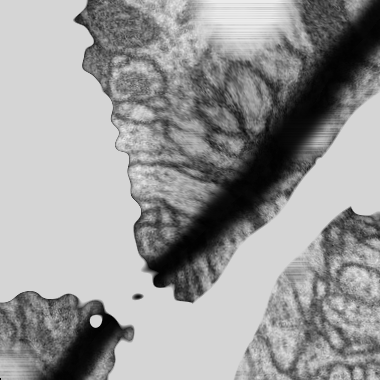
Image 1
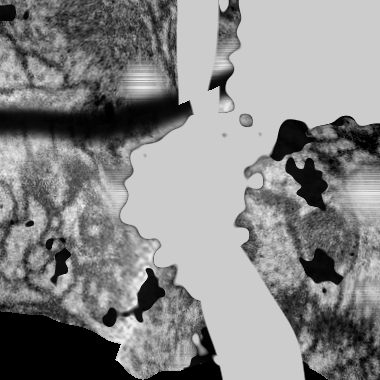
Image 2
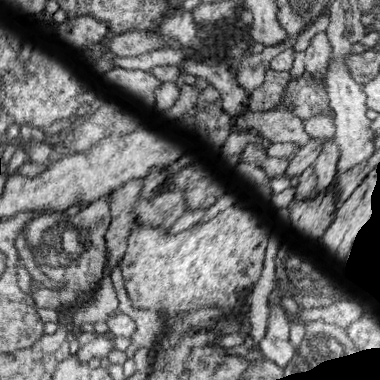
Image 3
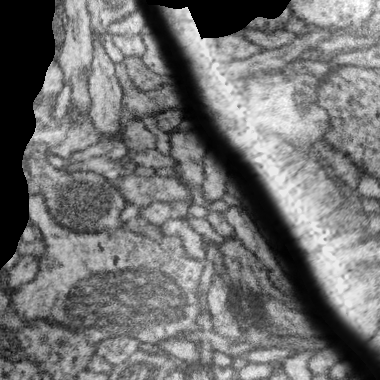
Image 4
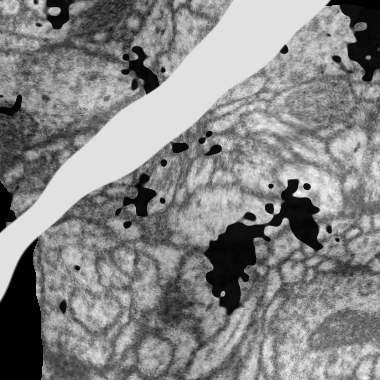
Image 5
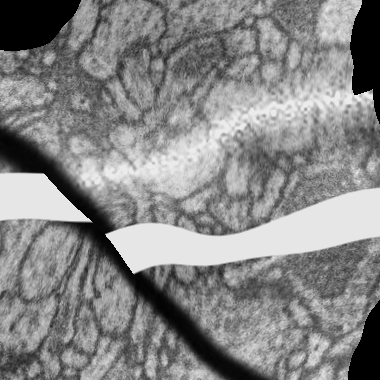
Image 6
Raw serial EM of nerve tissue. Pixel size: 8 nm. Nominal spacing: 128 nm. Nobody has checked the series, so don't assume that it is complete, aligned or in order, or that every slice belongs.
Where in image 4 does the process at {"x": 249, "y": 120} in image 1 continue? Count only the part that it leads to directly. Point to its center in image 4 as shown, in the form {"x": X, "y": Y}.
{"x": 144, "y": 102}

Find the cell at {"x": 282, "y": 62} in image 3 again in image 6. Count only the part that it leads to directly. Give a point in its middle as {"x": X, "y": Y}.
{"x": 240, "y": 42}

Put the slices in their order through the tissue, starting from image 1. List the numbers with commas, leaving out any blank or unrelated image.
1, 6, 5, 4, 3, 2

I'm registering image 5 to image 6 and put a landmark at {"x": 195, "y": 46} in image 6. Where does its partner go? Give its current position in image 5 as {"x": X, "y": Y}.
{"x": 312, "y": 94}

